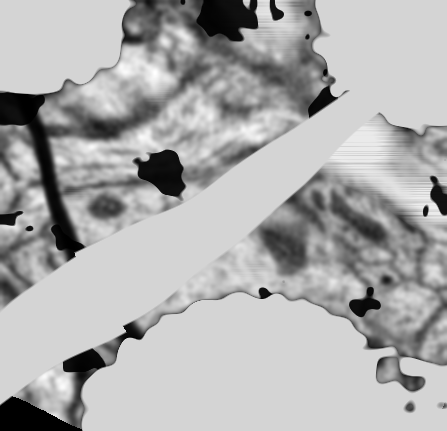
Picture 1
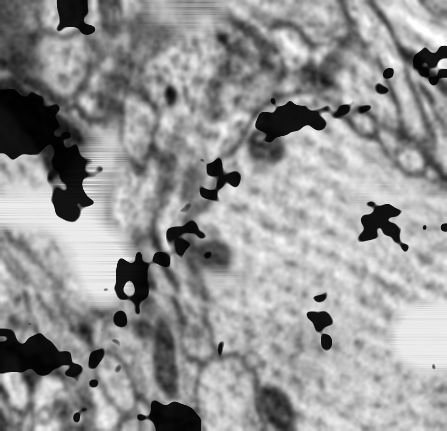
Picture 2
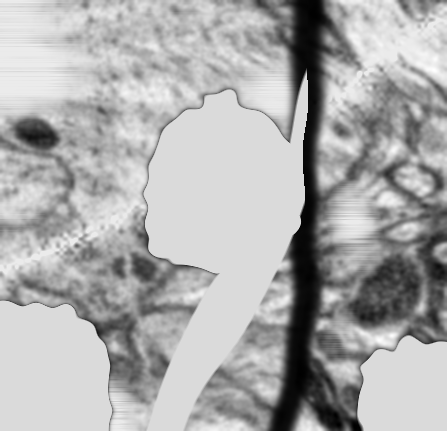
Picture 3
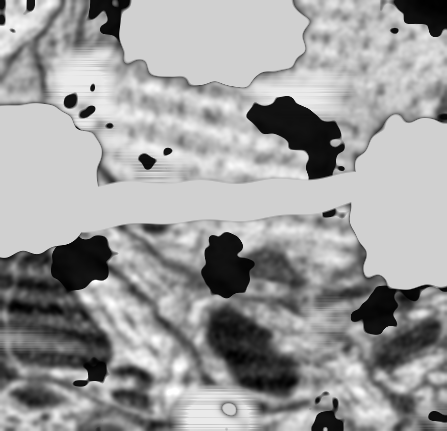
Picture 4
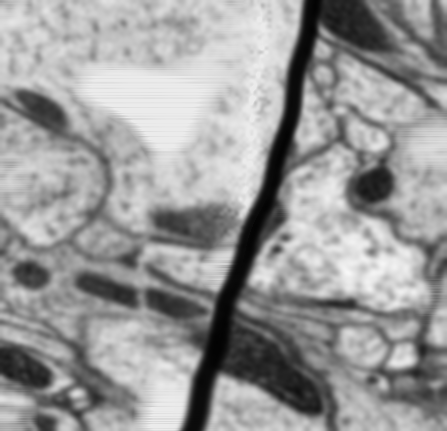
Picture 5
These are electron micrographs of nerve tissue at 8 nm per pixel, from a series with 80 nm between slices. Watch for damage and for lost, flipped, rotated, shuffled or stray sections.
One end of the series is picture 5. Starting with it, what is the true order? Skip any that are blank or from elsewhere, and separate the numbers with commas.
5, 2, 3, 1, 4

